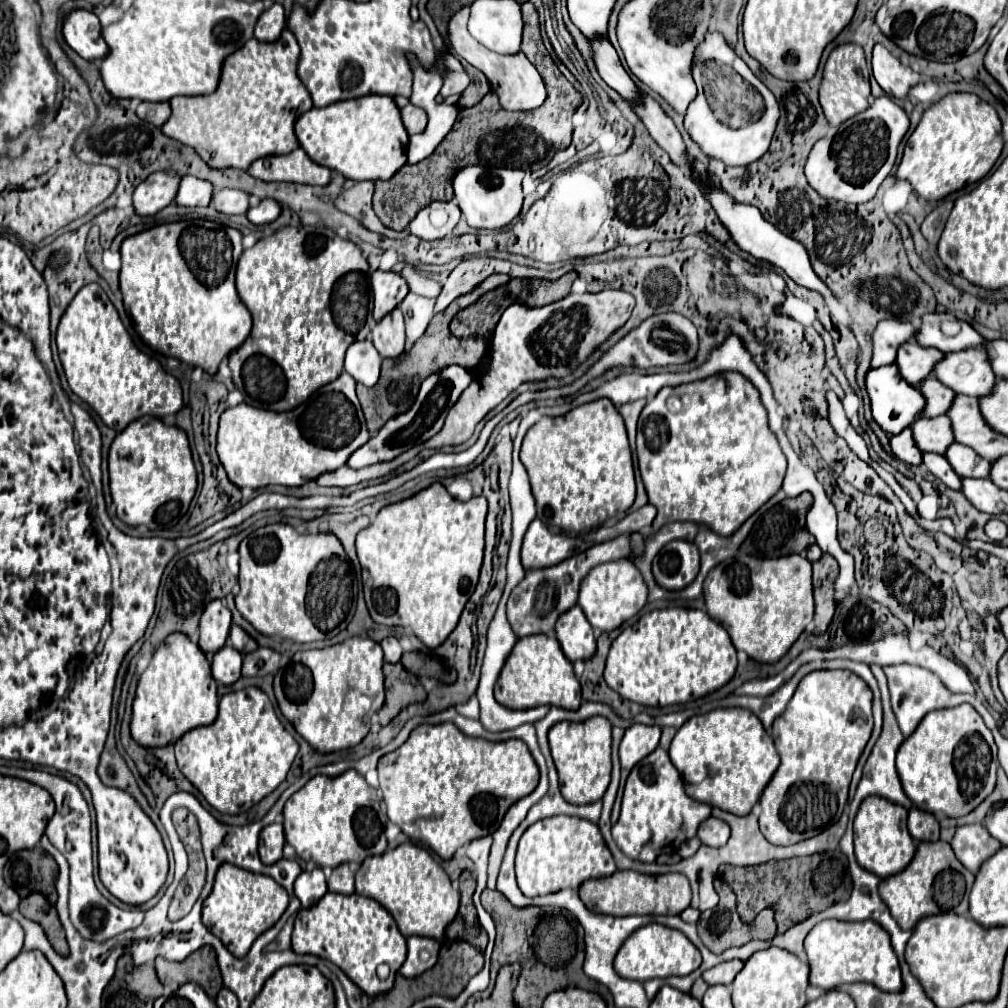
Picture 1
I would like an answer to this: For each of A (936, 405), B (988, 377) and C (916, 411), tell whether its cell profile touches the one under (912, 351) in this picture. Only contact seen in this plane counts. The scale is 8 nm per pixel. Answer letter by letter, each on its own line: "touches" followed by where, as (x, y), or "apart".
A: touches (925, 378)
B: touches (935, 365)
C: touches (903, 377)

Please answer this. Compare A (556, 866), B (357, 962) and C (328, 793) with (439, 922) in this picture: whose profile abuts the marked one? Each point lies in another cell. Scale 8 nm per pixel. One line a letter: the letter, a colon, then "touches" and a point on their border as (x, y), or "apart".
A: apart
B: touches (386, 909)
C: touches (374, 855)

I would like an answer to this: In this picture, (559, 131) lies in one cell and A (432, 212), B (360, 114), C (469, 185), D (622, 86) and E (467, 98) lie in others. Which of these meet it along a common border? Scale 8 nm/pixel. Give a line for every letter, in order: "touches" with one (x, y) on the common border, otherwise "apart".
A: touches (427, 205)
B: touches (392, 174)
C: touches (481, 165)
D: apart
E: touches (477, 103)

